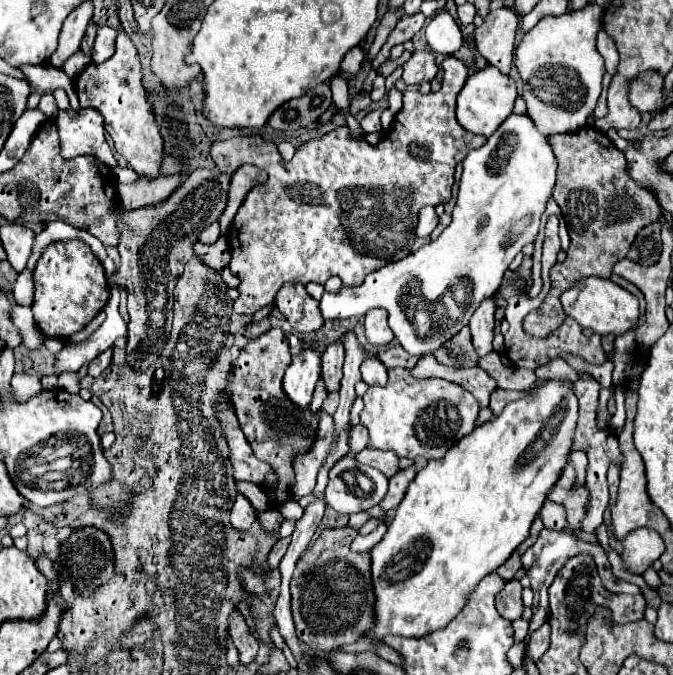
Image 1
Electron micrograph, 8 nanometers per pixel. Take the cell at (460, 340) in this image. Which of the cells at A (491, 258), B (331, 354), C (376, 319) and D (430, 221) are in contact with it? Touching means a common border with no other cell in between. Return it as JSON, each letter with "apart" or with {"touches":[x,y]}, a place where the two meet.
{"A":{"touches":[450,338]},"B":"apart","C":"apart","D":"apart"}

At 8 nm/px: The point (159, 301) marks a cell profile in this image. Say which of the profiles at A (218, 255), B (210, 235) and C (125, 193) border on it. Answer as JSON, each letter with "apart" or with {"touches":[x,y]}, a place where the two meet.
{"A":{"touches":[191,248]},"B":{"touches":[204,229]},"C":{"touches":[160,200]}}

